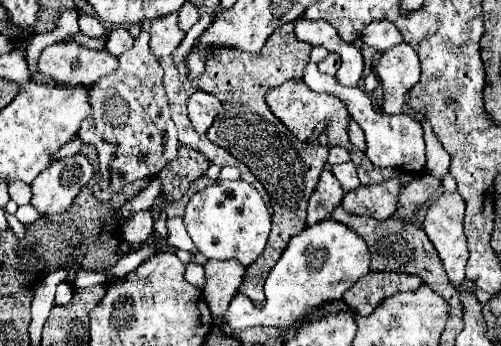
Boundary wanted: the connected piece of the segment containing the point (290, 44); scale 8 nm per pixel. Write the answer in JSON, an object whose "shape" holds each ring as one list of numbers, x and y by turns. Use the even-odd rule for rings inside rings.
{"shape":[[288,22,288,24,280,26,272,34,272,38,268,40,268,44,264,46,264,50,260,54,248,54,248,52,240,52,240,50,210,50,208,52,206,74,202,74,200,78,188,78,194,88,214,94,222,102,222,106,224,106,224,112,220,112,218,120,214,120,214,124,210,126,210,130,206,134,208,140,214,142,214,144,218,144,218,146,222,146,222,148,226,148,234,158,238,158,240,162,244,162,250,168,250,172,264,184,264,188,266,188,266,192,270,196,270,204,272,204,272,210,274,210,272,212,270,244,264,250,264,254,252,266,246,268,244,280,242,280,242,284,238,288,238,292,246,294,258,307,262,307,265,304,264,282,266,282,266,276,270,274,270,270,274,268,274,264,280,260,280,256,286,250,290,238,306,228,306,206,308,206,308,198,310,198,310,194,314,192,314,188,318,184,320,172,326,166,326,158,328,158,330,149,334,147,330,142,327,142,326,146,318,144,316,140,312,140,312,142,300,142,272,114,272,110,266,104,266,92,268,90,284,84,286,80,300,80,302,78,302,72,304,72,304,68,306,68,306,64,310,60,310,50,312,50,312,46,308,42,298,40,296,34,294,34,294,24]]}

